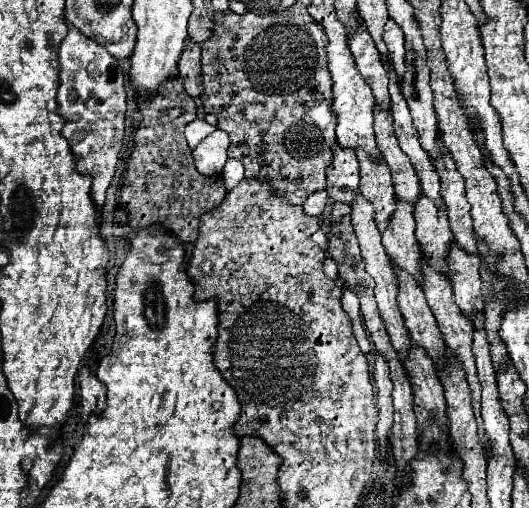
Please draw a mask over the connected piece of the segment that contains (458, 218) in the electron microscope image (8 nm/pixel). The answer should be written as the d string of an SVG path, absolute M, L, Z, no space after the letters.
M444 149L444 157L434 159L434 167L440 175L440 193L446 203L454 241L460 249L466 249L466 253L478 255L478 245L474 239L474 227L470 217L470 203L464 195L464 179L452 161L452 155Z

